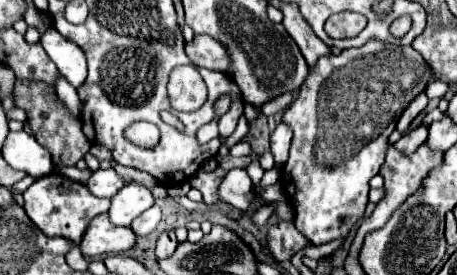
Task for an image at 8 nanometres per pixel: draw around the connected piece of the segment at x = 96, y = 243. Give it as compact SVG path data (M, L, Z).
M98 214L94 220L90 220L78 248L86 258L92 258L100 254L126 252L134 246L134 242L136 234L130 228L114 226L106 214Z

